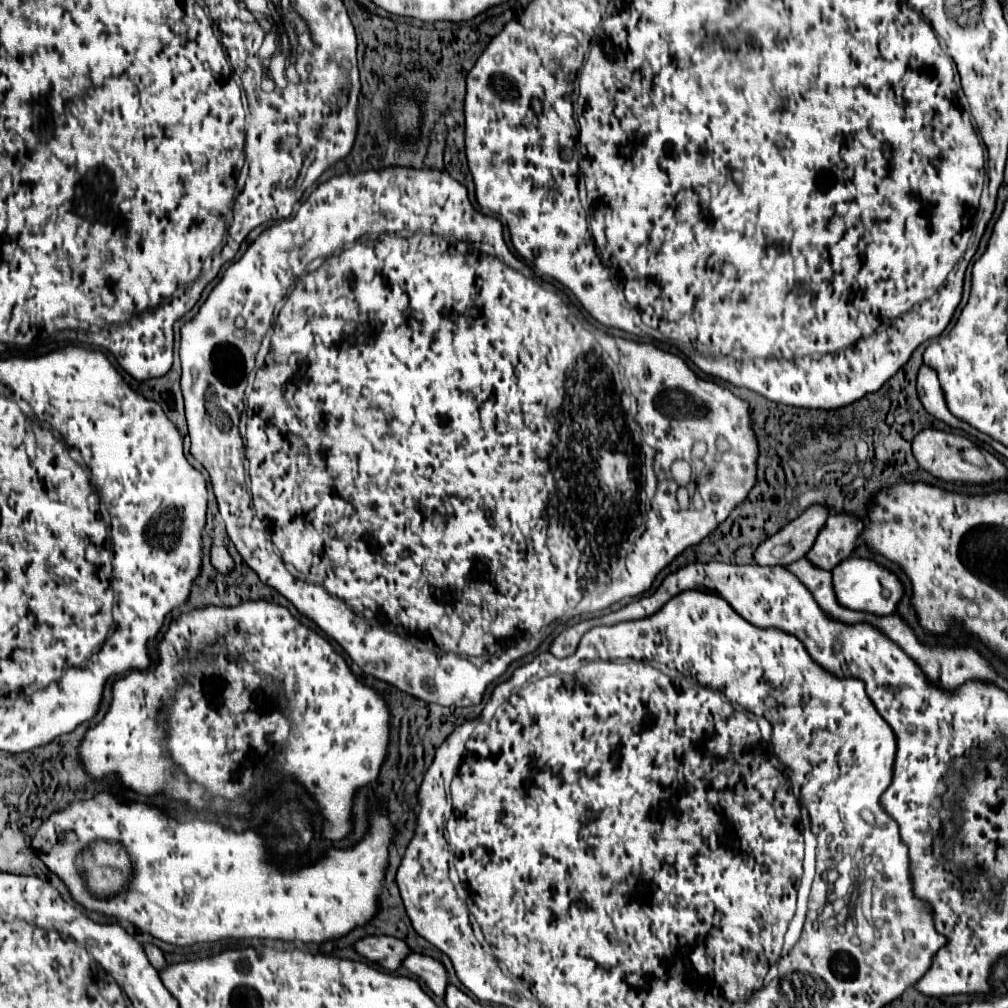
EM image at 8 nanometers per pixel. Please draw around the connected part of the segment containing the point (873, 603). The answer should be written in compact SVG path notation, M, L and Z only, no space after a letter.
M848 558L848 560L840 562L832 572L834 572L836 598L842 606L846 606L850 610L862 610L862 612L886 616L898 608L898 602L904 596L904 586L898 580L898 576L874 560Z

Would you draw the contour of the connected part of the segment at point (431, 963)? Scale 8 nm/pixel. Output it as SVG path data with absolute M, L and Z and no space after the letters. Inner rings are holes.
M410 954L404 960L404 968L408 968L412 974L420 976L426 986L438 996L444 998L446 994L446 986L448 986L448 972L444 968L442 962L430 958L430 956L422 956L422 954Z

